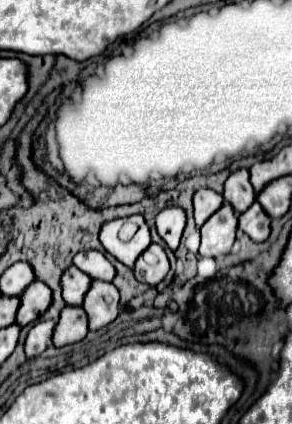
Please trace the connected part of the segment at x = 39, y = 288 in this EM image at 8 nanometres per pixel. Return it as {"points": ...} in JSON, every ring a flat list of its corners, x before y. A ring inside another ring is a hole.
{"points":[[32,281,20,295,20,311,16,311,16,323,20,327,36,321,52,303,52,291,42,281]]}

